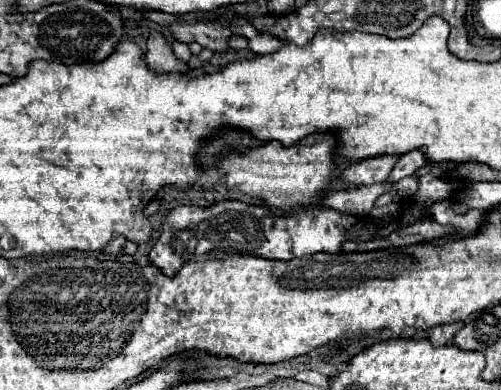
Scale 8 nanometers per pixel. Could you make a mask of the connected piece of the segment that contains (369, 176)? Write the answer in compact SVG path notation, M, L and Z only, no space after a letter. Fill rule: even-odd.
M377 155L359 161L357 165L343 171L345 181L353 185L371 185L387 181L389 173L393 171L393 163L397 163L401 155Z

